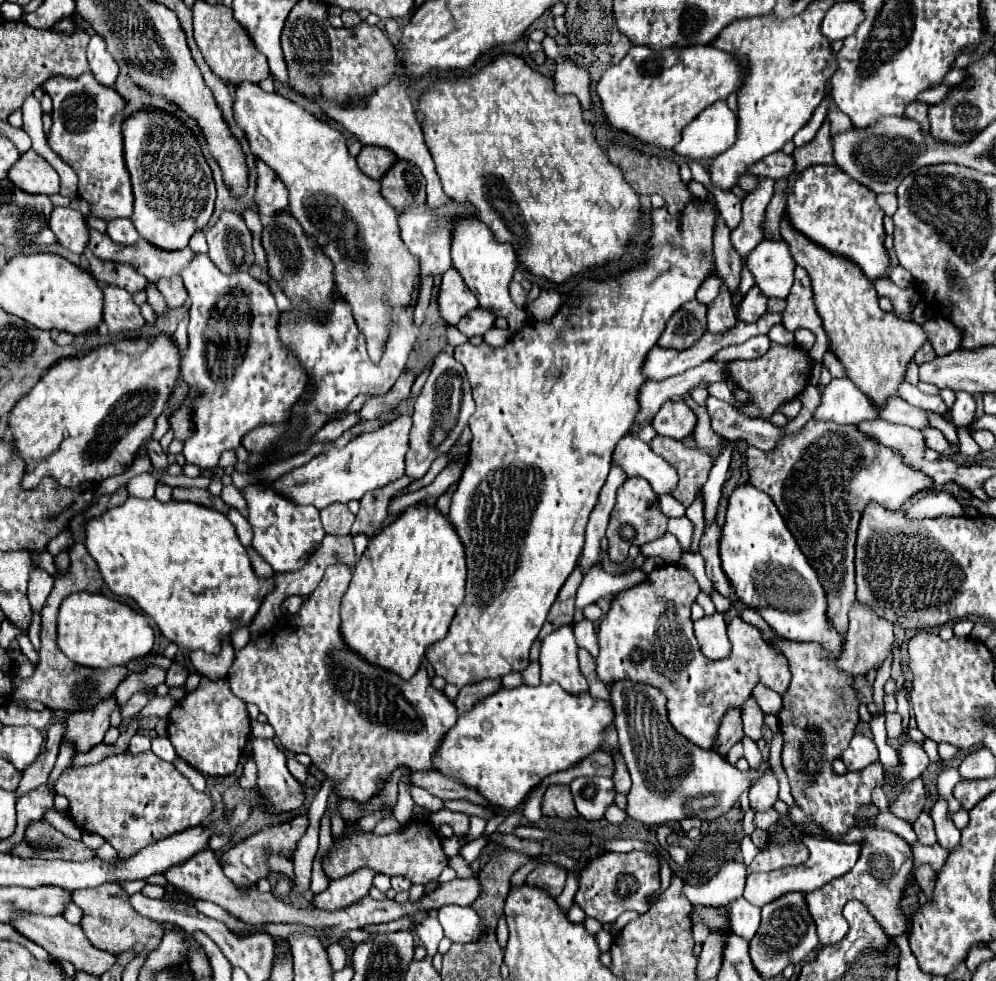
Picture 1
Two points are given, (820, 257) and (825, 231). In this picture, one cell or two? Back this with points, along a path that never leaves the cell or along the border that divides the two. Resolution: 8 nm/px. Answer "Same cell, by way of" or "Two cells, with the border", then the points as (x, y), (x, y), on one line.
Two cells, with the border (786, 213), (796, 230), (799, 230), (804, 236), (808, 236), (810, 240), (826, 248), (831, 253), (845, 256), (854, 261), (874, 283)

